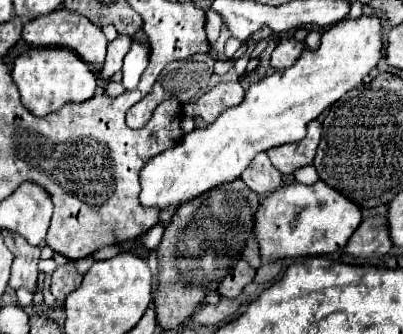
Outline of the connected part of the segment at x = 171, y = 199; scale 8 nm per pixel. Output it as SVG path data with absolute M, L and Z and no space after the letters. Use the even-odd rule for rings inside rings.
M361 17L357 21L345 19L335 27L323 31L321 45L317 51L305 49L303 55L295 61L293 67L277 71L257 83L253 83L239 107L223 111L219 119L203 129L195 129L193 133L185 135L171 151L163 151L143 167L141 171L141 195L139 203L143 207L155 207L159 211L173 209L177 211L183 203L199 197L201 193L231 183L241 177L245 167L253 161L253 157L261 151L267 151L277 145L285 143L299 143L307 135L307 123L317 119L327 107L331 107L337 99L341 99L347 91L359 87L369 71L383 59L383 31L381 21L377 17Z

